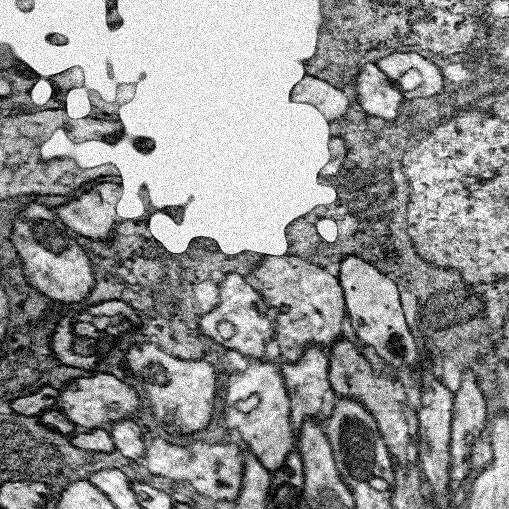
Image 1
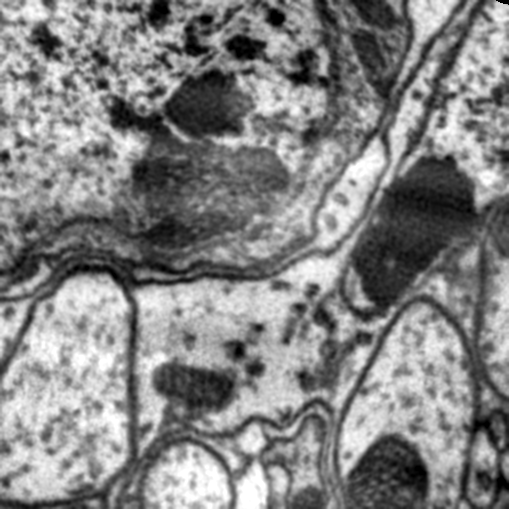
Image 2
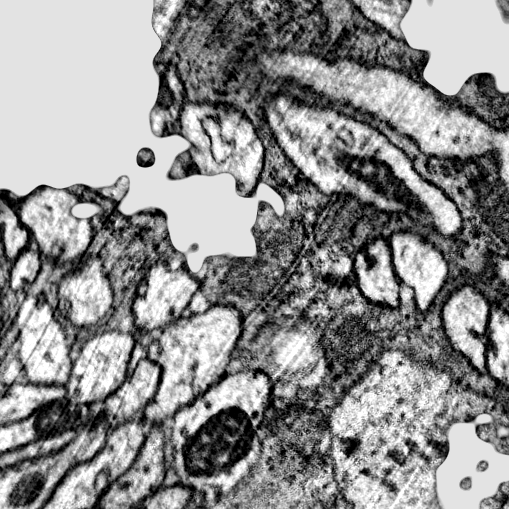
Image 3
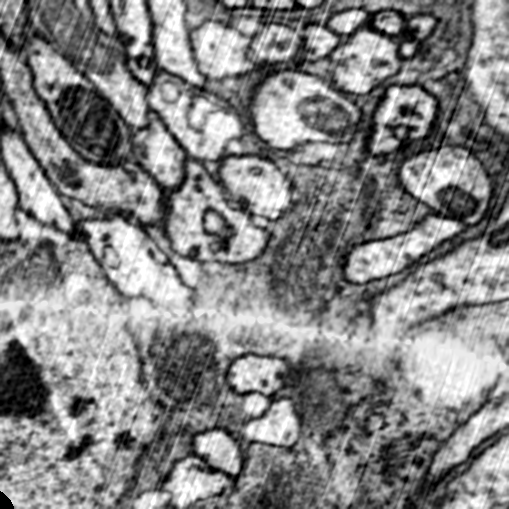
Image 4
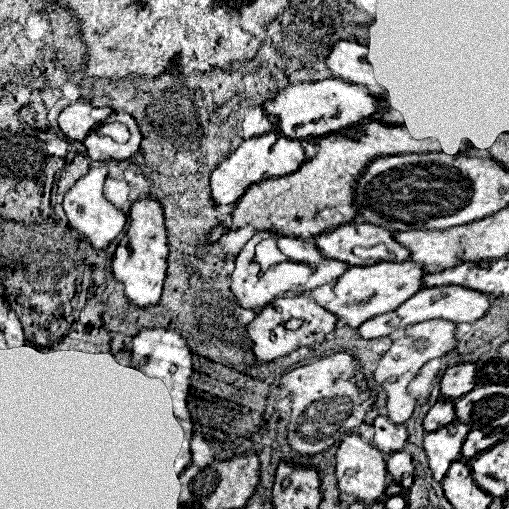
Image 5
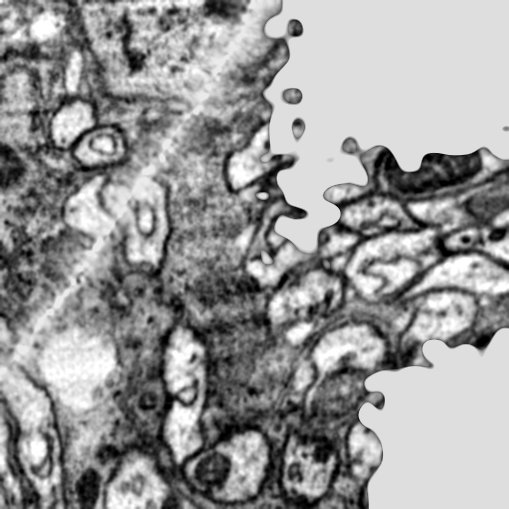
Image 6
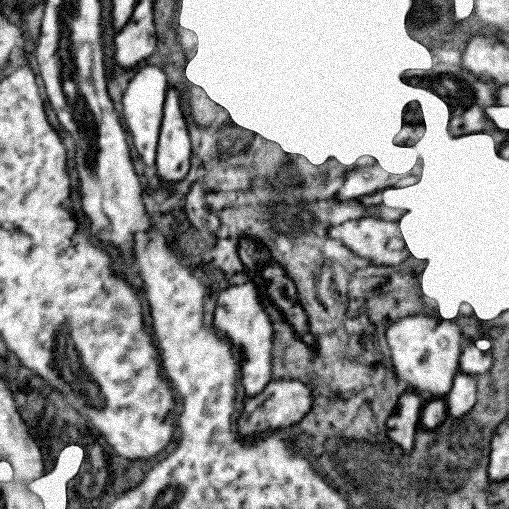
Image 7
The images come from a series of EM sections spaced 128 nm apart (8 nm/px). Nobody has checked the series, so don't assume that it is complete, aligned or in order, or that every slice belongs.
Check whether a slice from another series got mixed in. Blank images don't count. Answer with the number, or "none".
2

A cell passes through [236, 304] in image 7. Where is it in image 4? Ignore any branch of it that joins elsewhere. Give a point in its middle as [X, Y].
[377, 258]

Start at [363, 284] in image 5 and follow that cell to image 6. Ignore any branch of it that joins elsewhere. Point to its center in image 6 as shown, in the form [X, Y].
[423, 246]

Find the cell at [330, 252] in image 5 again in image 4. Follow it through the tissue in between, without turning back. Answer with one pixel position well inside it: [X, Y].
[156, 150]

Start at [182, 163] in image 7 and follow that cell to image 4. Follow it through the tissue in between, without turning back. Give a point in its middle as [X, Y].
[265, 374]

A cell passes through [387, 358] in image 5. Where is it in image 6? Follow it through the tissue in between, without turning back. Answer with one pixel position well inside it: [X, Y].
[446, 315]

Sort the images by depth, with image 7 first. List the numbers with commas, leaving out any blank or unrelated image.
7, 3, 1, 4, 6, 5

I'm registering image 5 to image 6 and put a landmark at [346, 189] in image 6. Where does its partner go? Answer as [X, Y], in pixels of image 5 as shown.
[342, 209]

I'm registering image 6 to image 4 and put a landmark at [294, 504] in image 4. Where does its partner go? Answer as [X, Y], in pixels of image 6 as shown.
[12, 185]

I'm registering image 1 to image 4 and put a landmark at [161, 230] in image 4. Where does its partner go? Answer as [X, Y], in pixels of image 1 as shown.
[334, 297]

